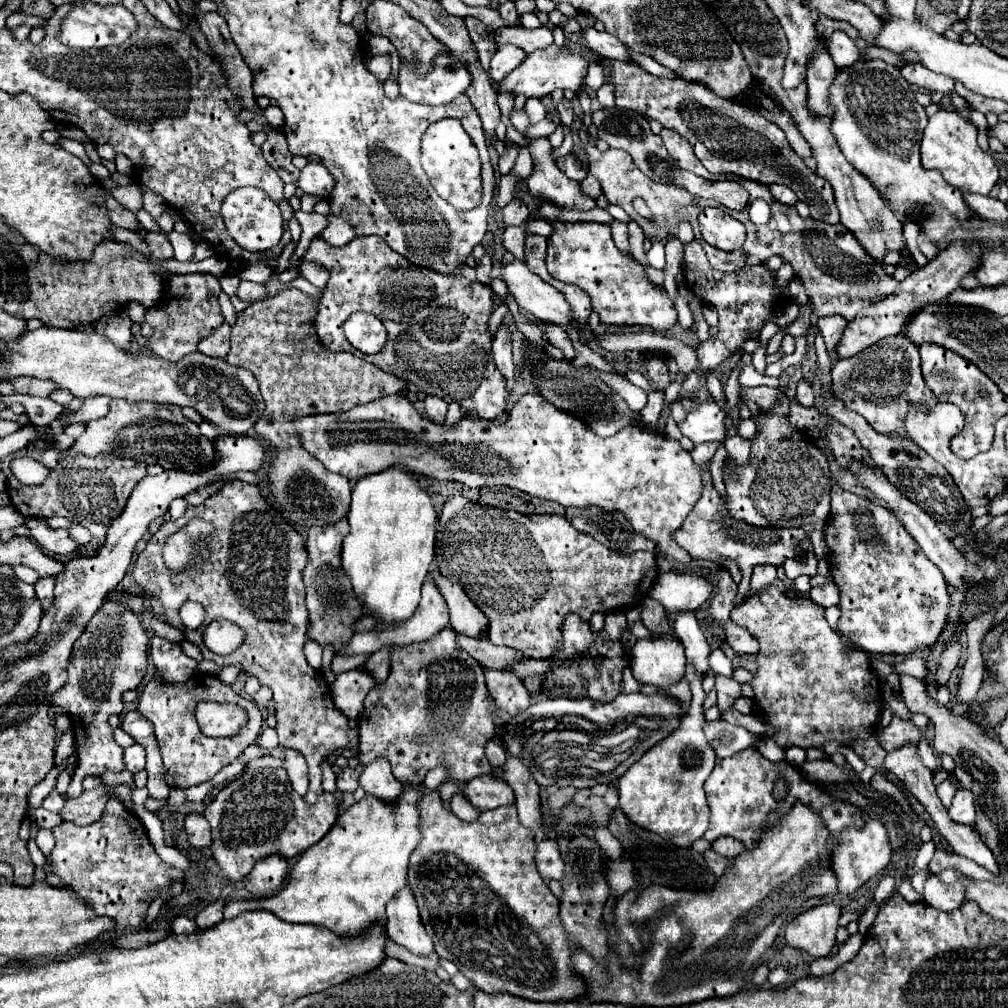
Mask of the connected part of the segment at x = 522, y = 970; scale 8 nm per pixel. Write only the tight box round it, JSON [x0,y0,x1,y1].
[409,790,585,1002]

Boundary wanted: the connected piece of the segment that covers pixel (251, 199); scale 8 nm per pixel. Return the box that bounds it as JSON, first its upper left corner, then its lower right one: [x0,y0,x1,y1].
[221,188,284,252]

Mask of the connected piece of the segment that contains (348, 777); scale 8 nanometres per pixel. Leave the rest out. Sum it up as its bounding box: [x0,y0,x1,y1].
[337,766,361,792]

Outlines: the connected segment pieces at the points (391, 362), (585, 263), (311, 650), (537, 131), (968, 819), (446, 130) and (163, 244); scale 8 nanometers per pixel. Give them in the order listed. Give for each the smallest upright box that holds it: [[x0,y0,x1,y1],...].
[[305,236,509,420],[547,222,677,330],[305,638,323,670],[529,120,557,136],[949,786,975,824],[421,118,479,206],[141,232,221,360]]

